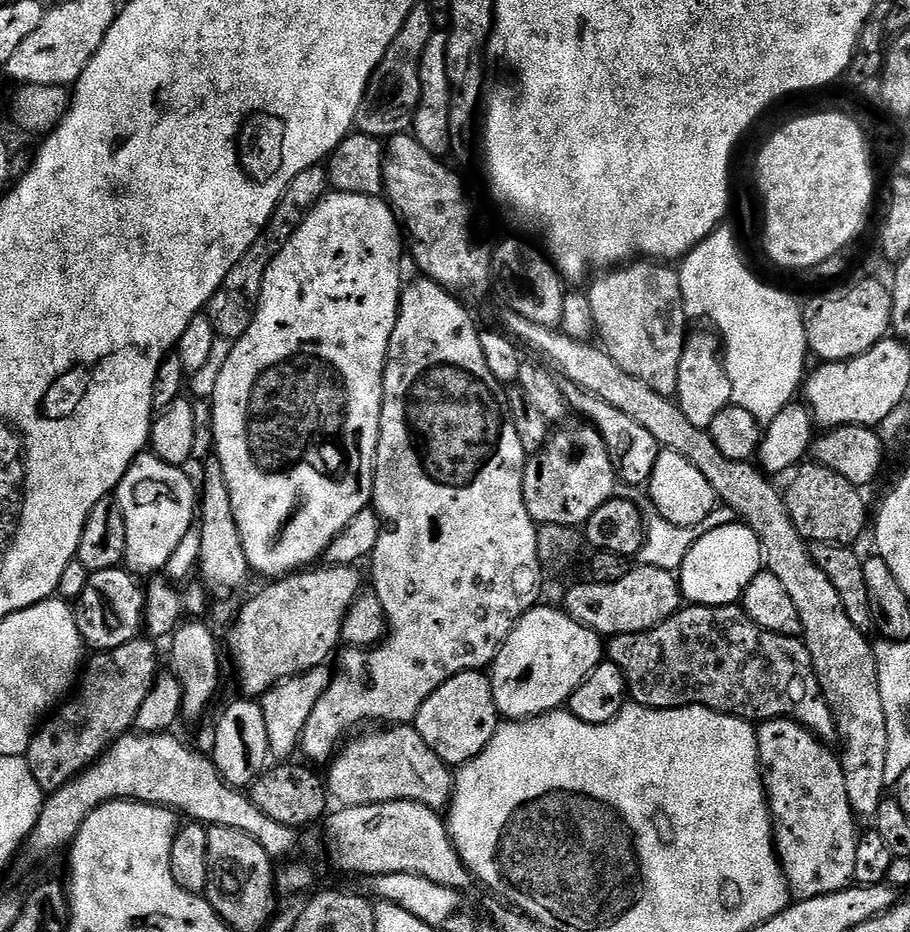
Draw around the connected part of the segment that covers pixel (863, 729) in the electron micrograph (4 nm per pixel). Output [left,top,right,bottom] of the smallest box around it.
[507,315,888,817]

